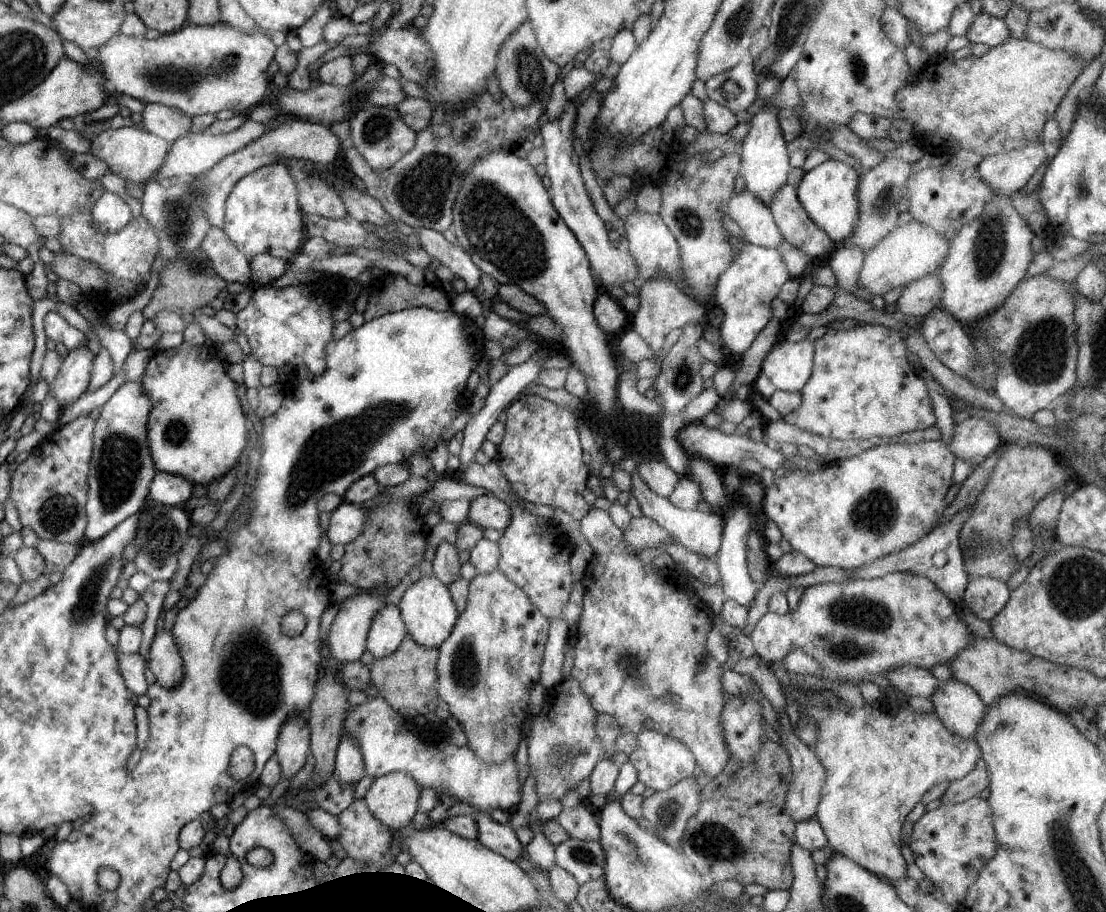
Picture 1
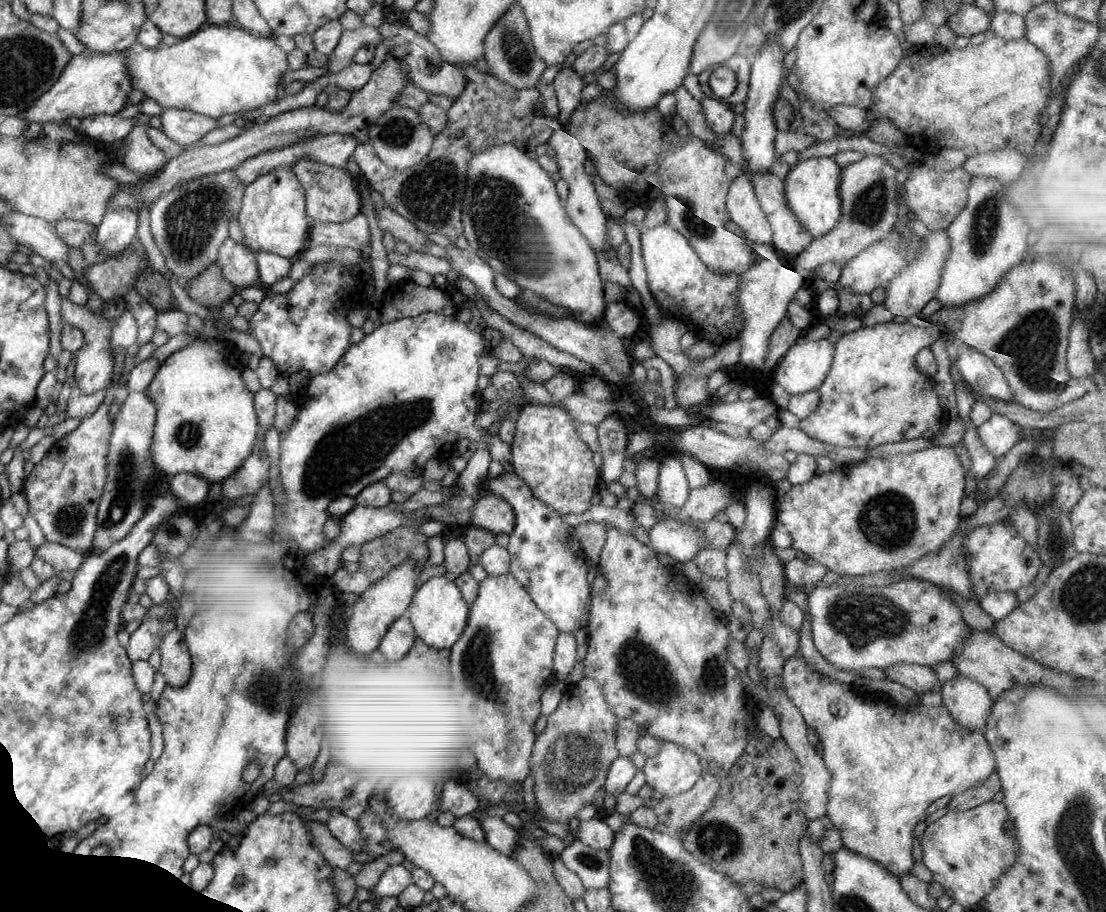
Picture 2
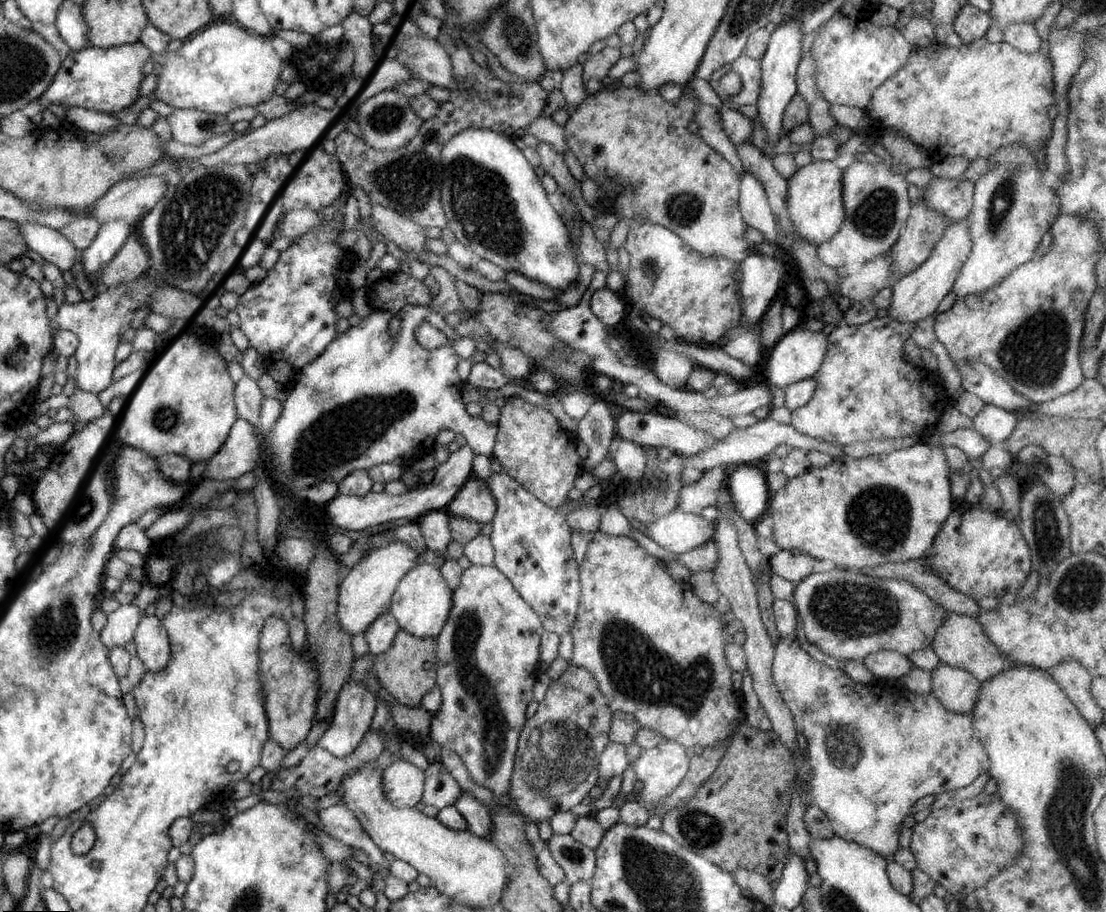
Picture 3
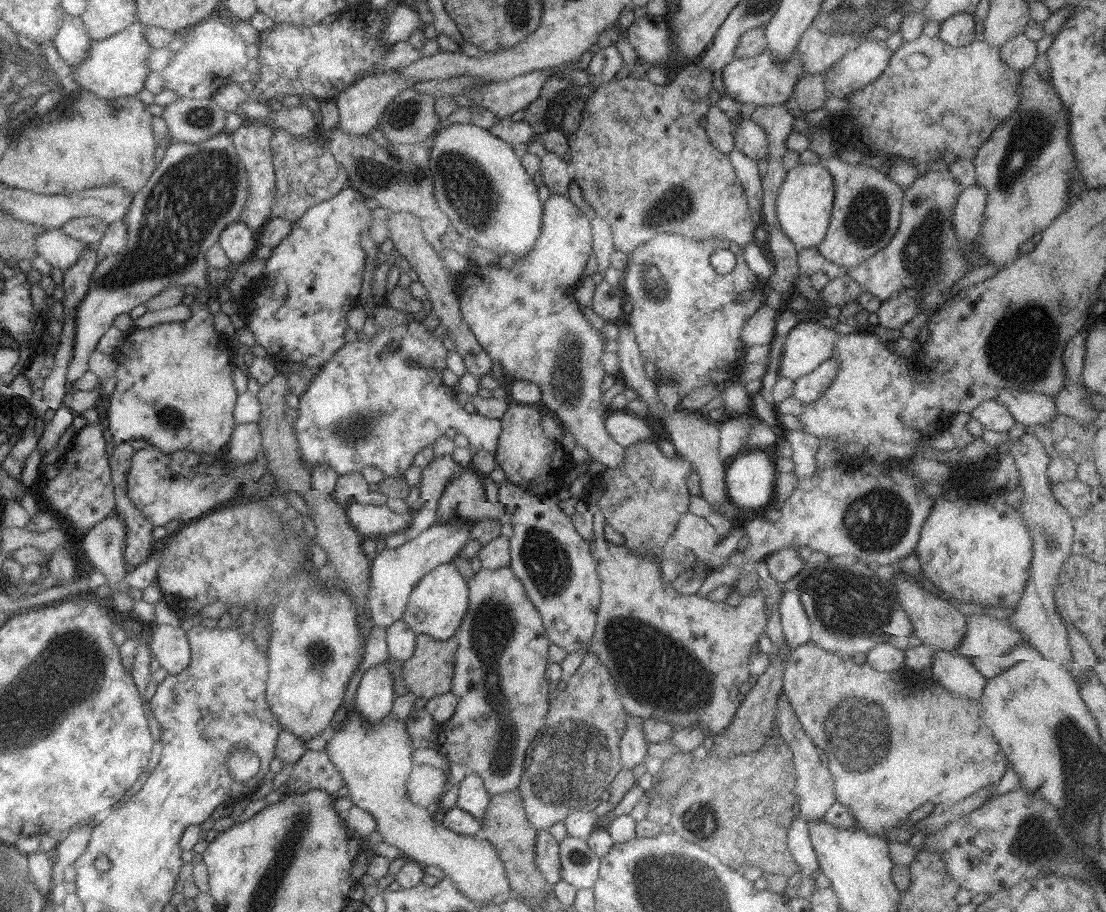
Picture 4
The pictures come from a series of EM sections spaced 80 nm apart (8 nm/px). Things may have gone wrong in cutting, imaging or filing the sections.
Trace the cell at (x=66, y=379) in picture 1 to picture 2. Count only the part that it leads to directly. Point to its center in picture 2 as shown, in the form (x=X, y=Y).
(x=94, y=363)

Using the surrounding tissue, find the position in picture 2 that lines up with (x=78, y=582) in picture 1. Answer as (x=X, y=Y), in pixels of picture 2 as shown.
(x=88, y=587)

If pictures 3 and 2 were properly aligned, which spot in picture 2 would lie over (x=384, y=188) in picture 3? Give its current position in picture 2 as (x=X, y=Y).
(x=403, y=199)

